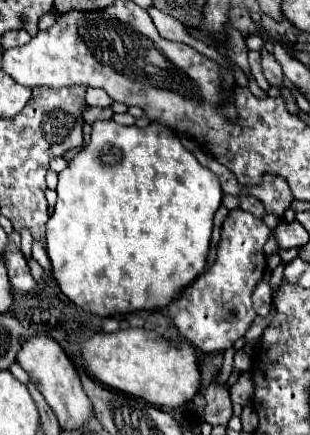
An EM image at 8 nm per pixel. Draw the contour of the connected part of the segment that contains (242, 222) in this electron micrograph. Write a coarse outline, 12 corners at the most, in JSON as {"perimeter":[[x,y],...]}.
{"perimeter":[[238,208],[216,262],[166,308],[202,352],[232,348],[272,230]]}

